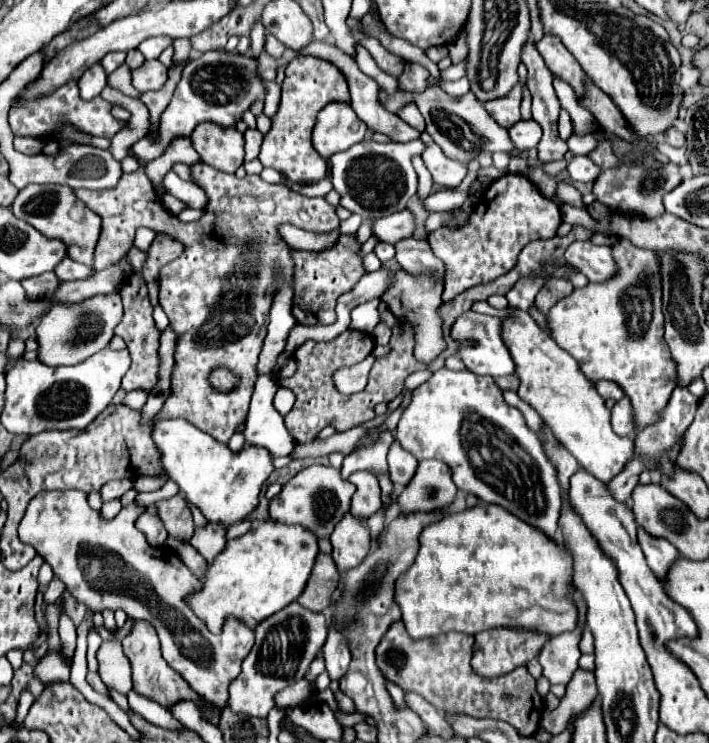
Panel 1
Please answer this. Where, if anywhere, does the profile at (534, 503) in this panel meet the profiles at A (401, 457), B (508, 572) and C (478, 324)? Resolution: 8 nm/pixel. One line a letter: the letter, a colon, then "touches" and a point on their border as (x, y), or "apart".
A: touches (407, 450)
B: touches (518, 517)
C: touches (470, 371)

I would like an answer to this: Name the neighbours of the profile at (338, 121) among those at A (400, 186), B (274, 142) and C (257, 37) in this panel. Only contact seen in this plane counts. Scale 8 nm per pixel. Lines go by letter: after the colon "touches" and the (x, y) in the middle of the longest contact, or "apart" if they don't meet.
A: touches (348, 147)
B: touches (316, 121)
C: apart

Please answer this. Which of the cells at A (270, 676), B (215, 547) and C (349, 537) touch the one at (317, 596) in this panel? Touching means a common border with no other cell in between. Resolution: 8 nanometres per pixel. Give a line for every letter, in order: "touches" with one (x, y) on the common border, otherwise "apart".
A: touches (309, 609)
B: apart
C: touches (335, 564)

